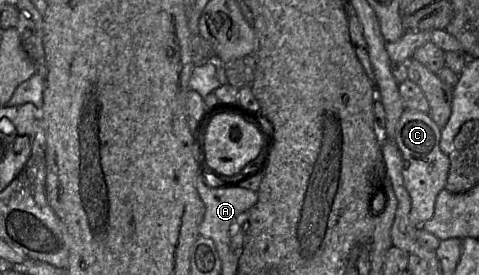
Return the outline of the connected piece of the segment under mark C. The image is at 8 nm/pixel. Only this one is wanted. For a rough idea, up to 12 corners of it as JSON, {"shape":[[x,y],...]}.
{"shape":[[404,109],[394,135],[411,198],[409,220],[429,221],[449,156],[428,113]]}

